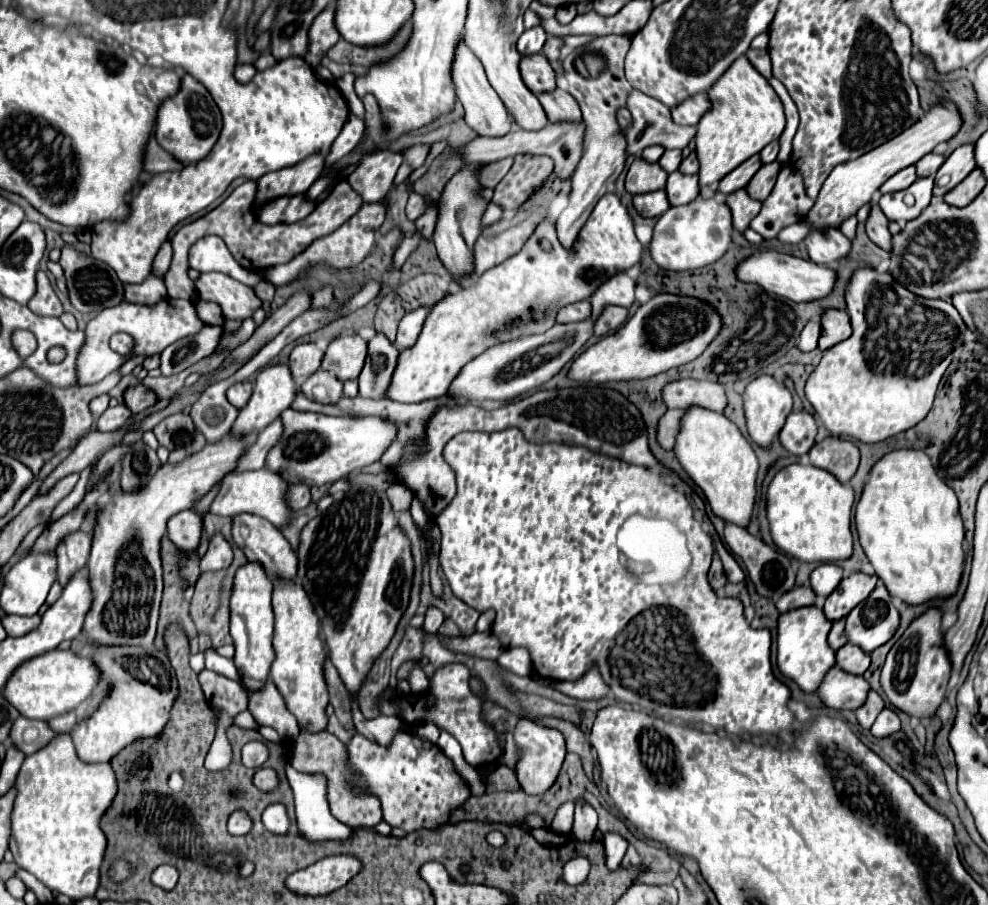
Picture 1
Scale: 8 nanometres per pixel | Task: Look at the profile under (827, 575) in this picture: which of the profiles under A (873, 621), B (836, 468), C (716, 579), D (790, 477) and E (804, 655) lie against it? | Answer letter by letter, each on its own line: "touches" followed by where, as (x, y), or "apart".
A: apart
B: apart
C: apart
D: touches (826, 561)
E: touches (814, 593)

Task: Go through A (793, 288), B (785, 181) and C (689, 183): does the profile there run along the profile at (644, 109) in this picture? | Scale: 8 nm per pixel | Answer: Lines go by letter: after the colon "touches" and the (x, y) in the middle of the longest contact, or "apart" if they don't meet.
A: apart
B: apart
C: apart

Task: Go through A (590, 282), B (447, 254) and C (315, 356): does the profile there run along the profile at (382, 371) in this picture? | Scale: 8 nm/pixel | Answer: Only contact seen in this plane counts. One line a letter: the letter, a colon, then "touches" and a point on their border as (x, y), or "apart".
A: touches (392, 374)
B: apart
C: apart

